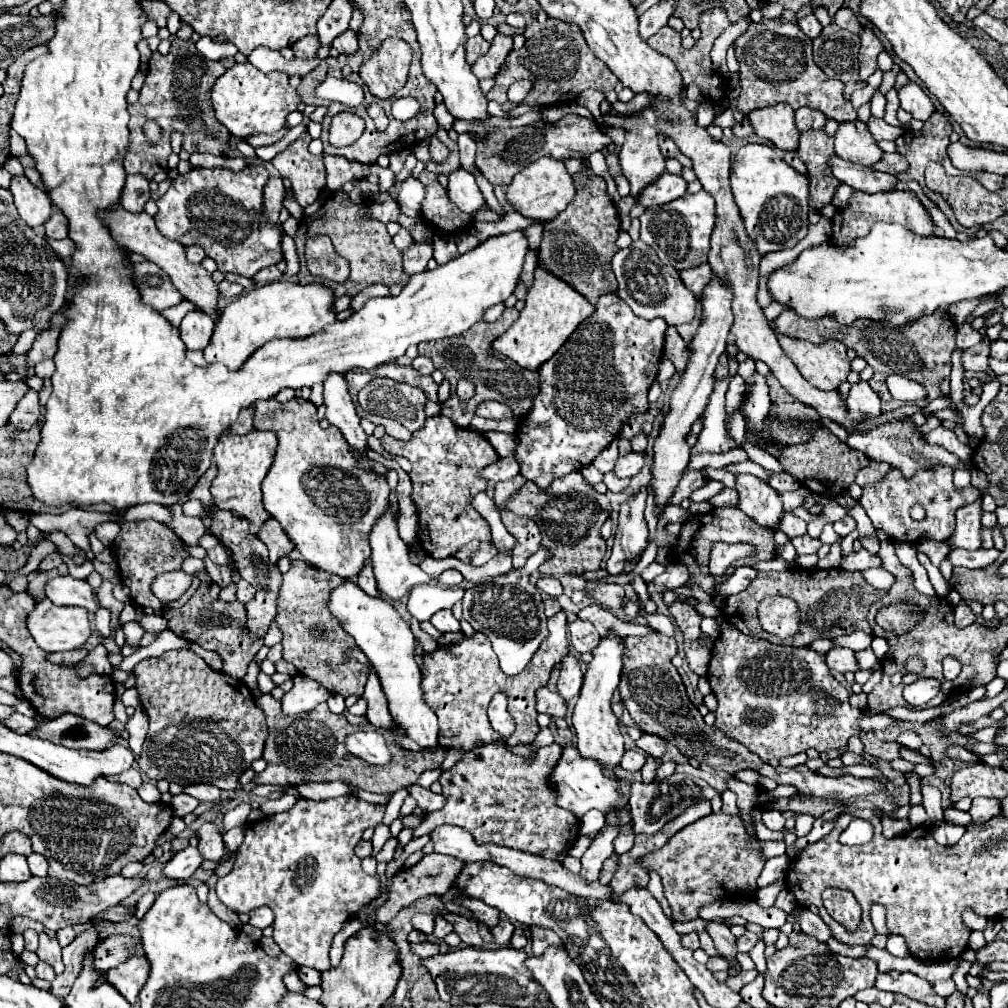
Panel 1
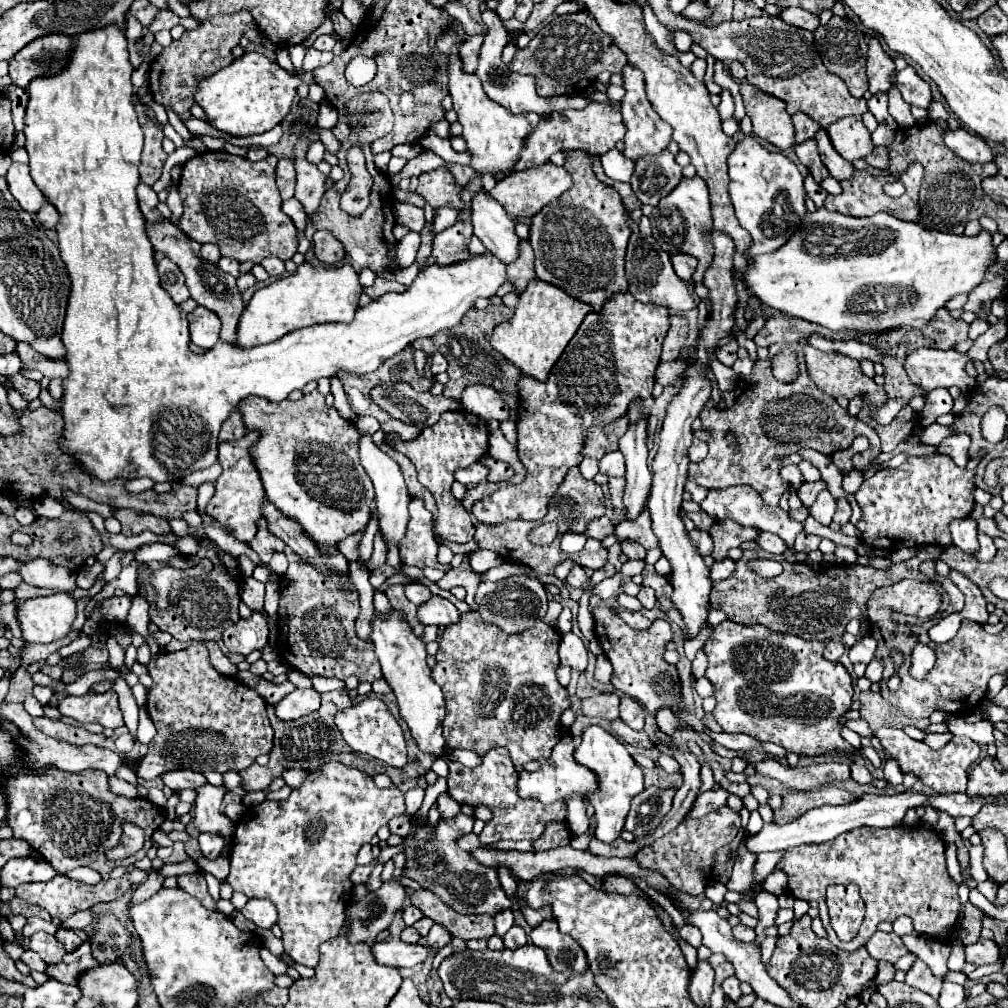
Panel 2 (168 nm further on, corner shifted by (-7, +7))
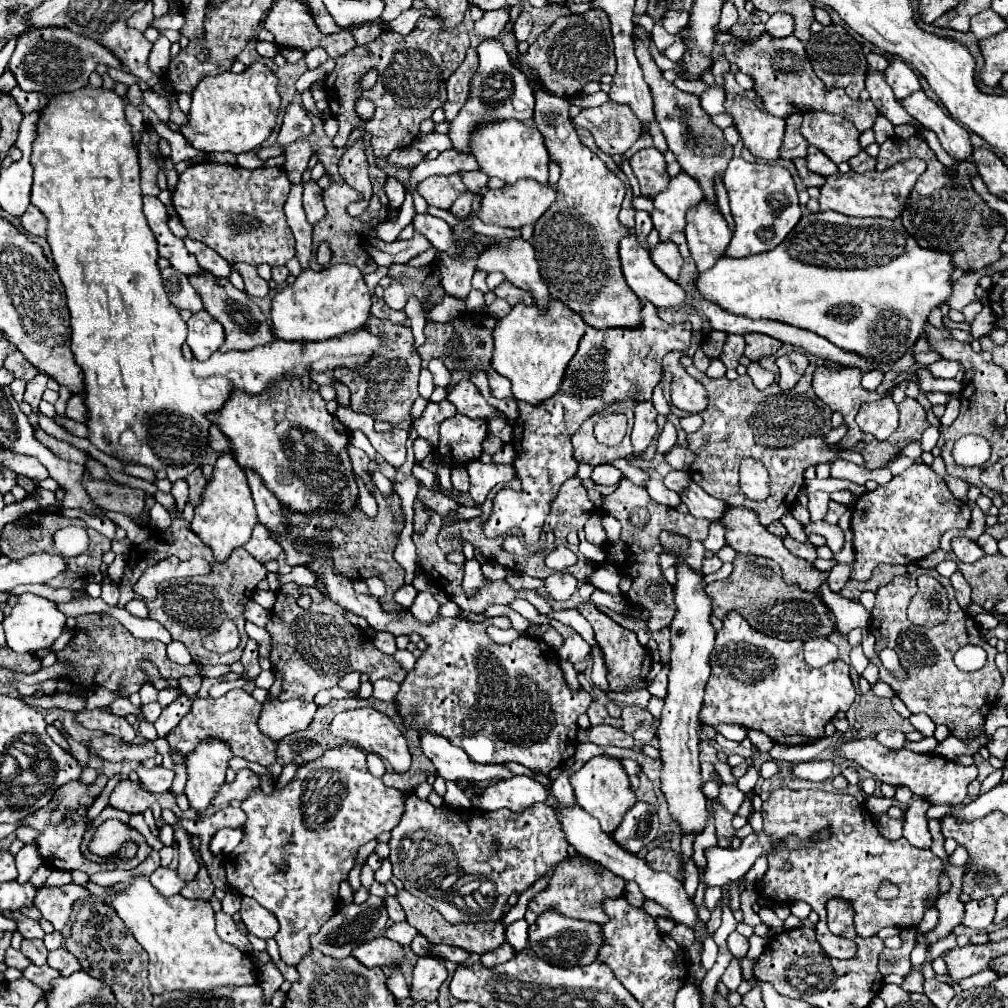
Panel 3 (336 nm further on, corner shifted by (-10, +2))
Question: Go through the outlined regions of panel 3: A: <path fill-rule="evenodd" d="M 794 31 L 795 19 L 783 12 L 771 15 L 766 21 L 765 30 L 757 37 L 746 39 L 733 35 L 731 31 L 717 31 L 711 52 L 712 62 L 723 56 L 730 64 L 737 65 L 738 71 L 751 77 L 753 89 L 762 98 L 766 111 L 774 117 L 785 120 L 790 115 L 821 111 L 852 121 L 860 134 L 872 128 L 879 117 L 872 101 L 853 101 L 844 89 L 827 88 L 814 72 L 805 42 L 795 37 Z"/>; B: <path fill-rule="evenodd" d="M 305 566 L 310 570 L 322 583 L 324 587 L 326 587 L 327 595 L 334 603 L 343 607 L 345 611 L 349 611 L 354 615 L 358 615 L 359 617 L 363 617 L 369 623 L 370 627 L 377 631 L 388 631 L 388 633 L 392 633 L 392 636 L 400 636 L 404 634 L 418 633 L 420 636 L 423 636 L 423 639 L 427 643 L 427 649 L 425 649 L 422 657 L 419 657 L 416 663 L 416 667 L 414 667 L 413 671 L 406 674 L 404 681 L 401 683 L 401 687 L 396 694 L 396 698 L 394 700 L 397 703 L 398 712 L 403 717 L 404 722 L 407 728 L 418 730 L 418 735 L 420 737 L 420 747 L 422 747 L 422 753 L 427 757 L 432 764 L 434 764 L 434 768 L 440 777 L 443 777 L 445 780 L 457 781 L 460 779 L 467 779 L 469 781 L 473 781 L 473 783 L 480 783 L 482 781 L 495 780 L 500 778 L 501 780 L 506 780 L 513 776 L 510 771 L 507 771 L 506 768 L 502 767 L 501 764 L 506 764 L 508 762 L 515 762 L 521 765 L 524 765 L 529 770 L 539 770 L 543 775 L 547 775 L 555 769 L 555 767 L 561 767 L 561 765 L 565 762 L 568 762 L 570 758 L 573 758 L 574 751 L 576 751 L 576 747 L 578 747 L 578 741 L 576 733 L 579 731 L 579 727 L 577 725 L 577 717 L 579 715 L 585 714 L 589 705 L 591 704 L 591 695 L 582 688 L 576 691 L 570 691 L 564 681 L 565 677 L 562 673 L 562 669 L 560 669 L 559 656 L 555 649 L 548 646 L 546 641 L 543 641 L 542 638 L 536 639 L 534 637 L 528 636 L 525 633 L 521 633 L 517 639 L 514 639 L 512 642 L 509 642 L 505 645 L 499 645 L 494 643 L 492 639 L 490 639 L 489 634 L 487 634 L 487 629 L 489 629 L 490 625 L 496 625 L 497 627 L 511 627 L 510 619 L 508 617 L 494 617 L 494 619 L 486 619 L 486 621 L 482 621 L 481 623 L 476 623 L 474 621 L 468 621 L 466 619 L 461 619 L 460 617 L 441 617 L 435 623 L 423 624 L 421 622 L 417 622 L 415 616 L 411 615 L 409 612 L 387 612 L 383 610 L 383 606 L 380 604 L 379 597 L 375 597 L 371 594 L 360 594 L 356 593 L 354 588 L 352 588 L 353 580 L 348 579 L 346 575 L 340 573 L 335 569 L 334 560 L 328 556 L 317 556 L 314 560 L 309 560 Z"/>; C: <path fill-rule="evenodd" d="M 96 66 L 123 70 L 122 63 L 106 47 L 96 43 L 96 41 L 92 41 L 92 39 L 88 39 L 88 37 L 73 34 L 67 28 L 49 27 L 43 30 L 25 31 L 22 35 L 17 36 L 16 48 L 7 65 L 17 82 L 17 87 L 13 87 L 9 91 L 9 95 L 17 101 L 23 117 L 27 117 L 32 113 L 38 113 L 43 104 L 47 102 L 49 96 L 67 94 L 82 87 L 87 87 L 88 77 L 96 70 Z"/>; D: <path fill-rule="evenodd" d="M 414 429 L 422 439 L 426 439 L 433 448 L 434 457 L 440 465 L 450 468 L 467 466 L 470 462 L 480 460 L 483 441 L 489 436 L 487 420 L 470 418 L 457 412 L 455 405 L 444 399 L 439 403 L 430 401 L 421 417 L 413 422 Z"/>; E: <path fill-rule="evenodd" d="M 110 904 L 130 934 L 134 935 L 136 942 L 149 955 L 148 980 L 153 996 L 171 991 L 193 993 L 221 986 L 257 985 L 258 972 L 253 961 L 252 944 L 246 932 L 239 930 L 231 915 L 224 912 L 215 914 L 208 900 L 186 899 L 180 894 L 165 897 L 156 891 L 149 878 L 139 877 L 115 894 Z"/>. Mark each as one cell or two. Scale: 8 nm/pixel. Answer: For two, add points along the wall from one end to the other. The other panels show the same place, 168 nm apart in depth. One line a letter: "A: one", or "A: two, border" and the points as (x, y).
A: two, border (764, 30), (776, 37), (792, 34)
B: two, border (418, 730), (425, 727), (444, 736), (475, 762), (500, 764)
C: two, border (17, 86), (27, 91), (43, 92), (48, 96)
D: two, border (456, 411), (439, 425), (438, 439), (432, 447)
E: two, border (215, 914), (215, 932), (227, 942), (251, 954)

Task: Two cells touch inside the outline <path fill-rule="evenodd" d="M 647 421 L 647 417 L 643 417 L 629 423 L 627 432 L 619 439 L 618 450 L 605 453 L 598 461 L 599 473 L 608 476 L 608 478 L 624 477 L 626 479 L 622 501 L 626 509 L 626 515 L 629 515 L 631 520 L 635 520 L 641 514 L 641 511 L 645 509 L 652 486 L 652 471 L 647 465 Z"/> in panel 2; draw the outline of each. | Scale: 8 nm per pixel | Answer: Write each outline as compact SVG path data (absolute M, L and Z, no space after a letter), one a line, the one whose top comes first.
M647 417L629 423L627 432L621 436L618 450L625 457L626 487L623 505L629 519L635 520L648 504L648 494L652 486L652 471L648 467Z
M619 450L610 451L598 461L599 473L611 477L624 477L626 472L625 457Z

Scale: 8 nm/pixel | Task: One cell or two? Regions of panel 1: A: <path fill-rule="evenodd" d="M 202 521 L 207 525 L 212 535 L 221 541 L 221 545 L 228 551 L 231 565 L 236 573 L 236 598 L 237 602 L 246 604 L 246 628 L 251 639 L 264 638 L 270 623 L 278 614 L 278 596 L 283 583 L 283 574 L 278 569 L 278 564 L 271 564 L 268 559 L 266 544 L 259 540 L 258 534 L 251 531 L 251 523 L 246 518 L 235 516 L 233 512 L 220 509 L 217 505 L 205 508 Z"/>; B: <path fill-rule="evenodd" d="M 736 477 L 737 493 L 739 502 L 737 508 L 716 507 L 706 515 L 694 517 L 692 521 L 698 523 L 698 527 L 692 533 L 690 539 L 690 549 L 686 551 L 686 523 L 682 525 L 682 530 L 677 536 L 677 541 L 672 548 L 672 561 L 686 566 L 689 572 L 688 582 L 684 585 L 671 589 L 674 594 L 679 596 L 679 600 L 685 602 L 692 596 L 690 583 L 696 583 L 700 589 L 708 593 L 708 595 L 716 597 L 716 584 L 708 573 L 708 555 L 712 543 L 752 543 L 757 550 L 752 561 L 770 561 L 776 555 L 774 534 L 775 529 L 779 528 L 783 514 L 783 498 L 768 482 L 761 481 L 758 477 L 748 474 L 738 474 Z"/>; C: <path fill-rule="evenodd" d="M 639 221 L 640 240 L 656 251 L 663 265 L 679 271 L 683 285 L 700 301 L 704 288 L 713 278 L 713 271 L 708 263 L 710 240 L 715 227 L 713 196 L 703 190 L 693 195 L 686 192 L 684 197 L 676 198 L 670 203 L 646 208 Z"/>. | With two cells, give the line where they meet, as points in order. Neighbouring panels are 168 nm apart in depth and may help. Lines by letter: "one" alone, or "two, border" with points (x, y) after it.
A: two, border (236, 577), (243, 578), (254, 590), (253, 596), (246, 604)
B: two, border (737, 508), (756, 523), (774, 530)
C: two, border (707, 263), (693, 267), (679, 271)

